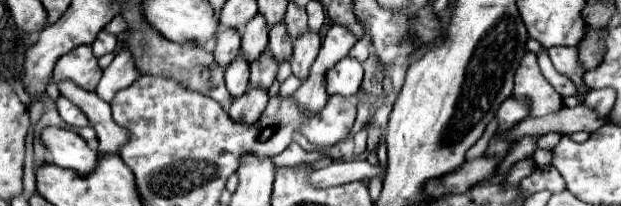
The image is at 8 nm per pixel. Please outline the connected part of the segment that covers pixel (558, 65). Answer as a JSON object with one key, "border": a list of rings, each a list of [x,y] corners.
{"border":[[[550,47],[548,55],[552,59],[554,69],[564,73],[566,77],[570,77],[579,95],[585,94],[586,92],[582,88],[584,73],[578,73],[578,51],[576,51],[576,47]]]}

